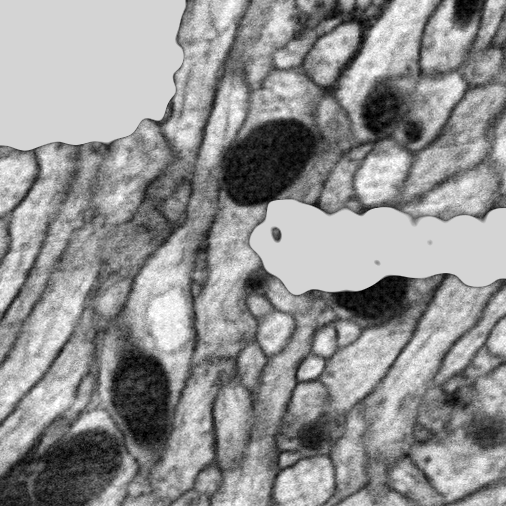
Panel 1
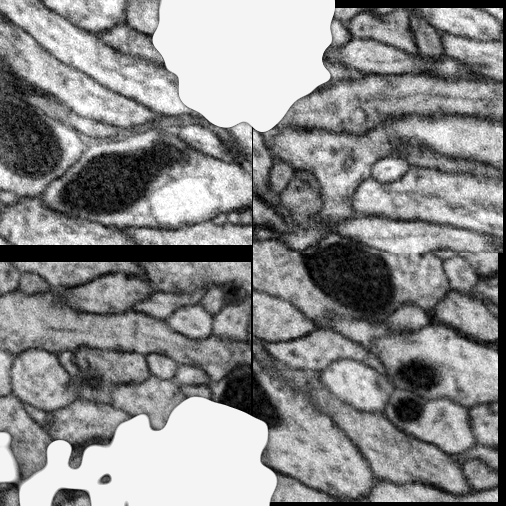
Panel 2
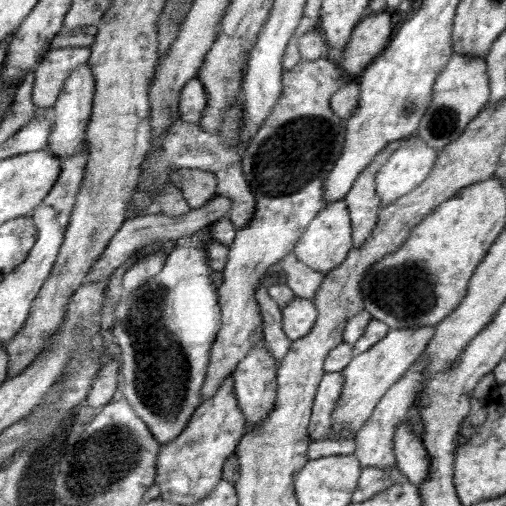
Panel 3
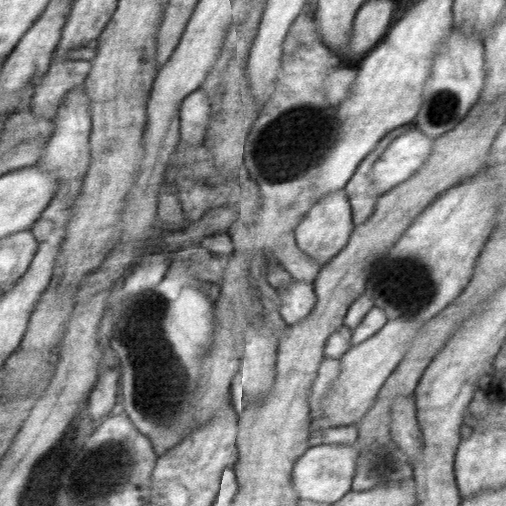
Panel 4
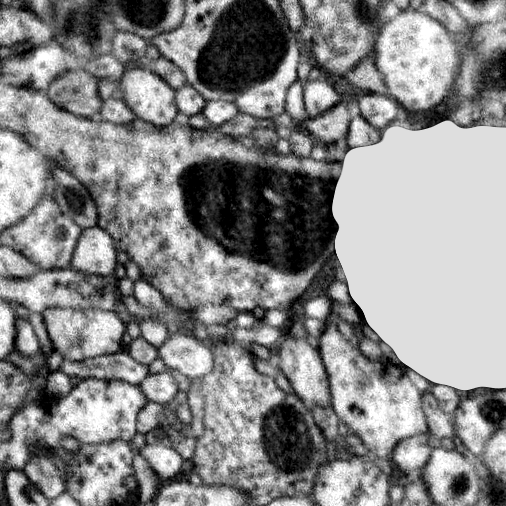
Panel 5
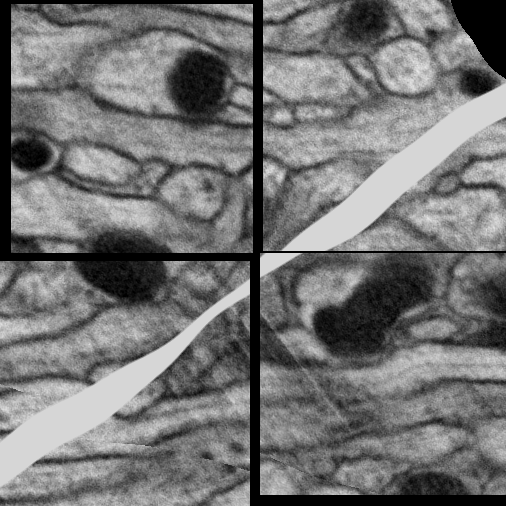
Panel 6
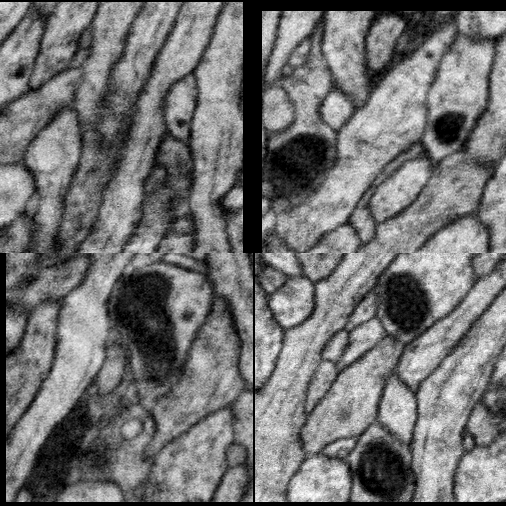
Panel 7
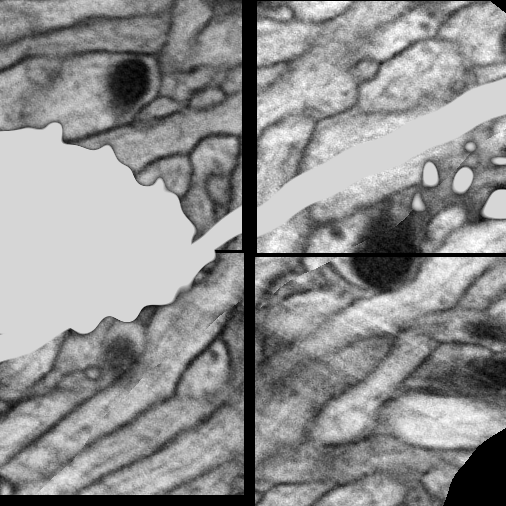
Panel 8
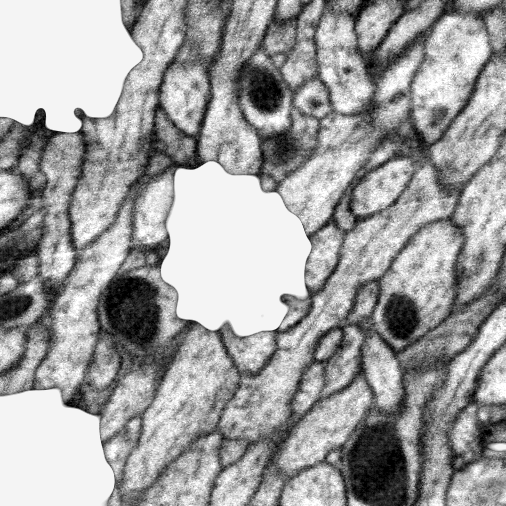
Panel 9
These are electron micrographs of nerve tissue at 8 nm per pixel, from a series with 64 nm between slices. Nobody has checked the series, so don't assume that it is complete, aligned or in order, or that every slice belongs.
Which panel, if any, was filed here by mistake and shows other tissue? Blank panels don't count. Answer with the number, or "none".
5

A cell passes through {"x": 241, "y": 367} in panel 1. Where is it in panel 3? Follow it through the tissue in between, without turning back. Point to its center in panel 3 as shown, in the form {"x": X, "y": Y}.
{"x": 278, "y": 343}

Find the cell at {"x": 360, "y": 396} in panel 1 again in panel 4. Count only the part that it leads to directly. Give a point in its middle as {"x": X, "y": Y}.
{"x": 366, "y": 367}

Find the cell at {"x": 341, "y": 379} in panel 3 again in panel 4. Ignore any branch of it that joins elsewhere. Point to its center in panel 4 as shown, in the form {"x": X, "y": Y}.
{"x": 331, "y": 369}

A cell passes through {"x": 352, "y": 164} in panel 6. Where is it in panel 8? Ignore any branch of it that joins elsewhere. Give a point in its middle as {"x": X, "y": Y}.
{"x": 177, "y": 330}

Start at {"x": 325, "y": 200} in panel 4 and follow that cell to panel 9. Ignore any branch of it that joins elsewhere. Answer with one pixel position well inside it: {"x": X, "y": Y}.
{"x": 315, "y": 262}

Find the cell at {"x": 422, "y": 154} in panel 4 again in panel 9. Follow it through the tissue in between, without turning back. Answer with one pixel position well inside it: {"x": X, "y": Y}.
{"x": 379, "y": 189}

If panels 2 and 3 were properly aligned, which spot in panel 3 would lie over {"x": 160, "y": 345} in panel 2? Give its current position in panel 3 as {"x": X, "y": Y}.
{"x": 317, "y": 358}

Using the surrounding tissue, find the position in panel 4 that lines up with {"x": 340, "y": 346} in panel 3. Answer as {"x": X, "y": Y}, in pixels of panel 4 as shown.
{"x": 341, "y": 333}

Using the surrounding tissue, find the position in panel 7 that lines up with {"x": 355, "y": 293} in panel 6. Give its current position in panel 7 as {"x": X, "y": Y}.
{"x": 174, "y": 324}

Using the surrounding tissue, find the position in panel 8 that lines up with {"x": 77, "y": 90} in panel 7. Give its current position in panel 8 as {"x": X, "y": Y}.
{"x": 290, "y": 459}

